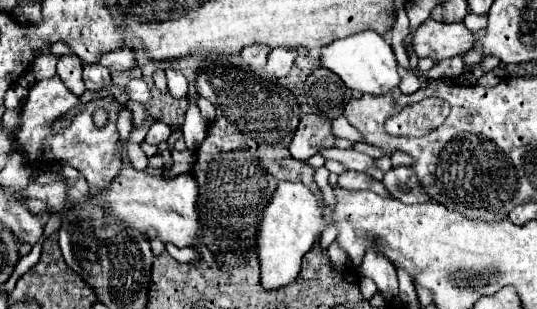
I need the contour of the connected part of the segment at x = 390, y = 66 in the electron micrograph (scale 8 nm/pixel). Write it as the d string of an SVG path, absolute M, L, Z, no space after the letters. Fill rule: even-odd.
M373 30L357 32L353 36L331 42L321 50L321 66L335 72L345 86L363 94L385 94L399 86L401 76L397 72L397 60L391 44Z

